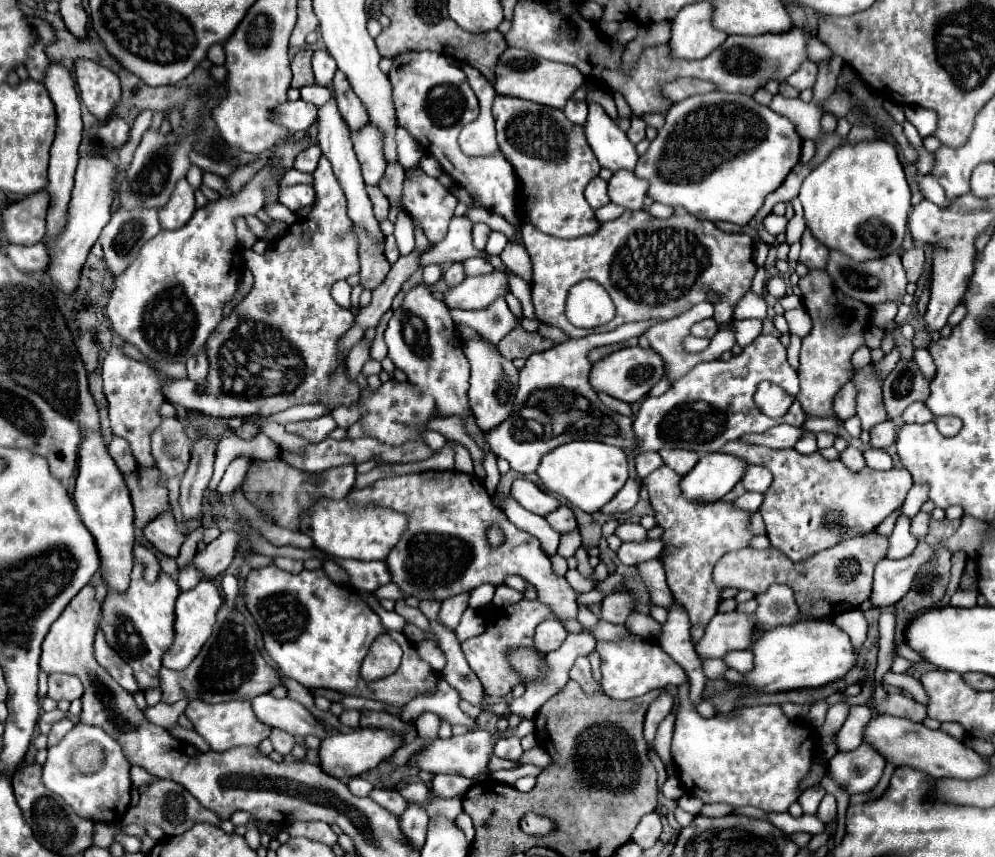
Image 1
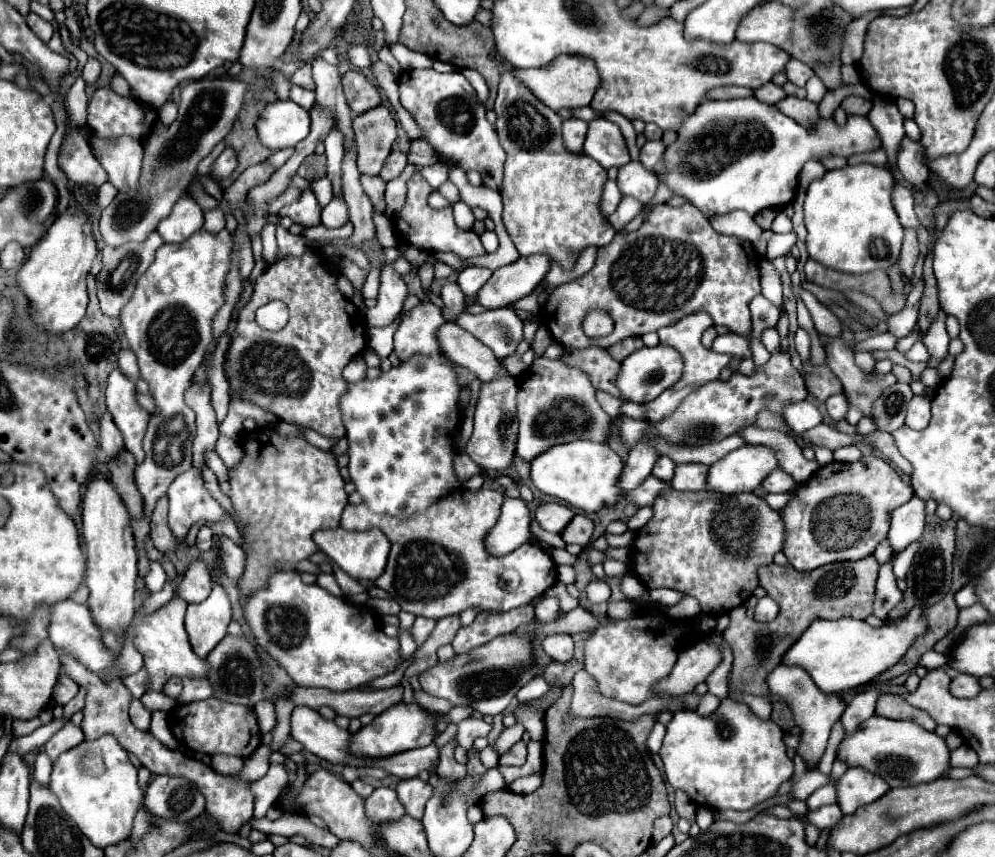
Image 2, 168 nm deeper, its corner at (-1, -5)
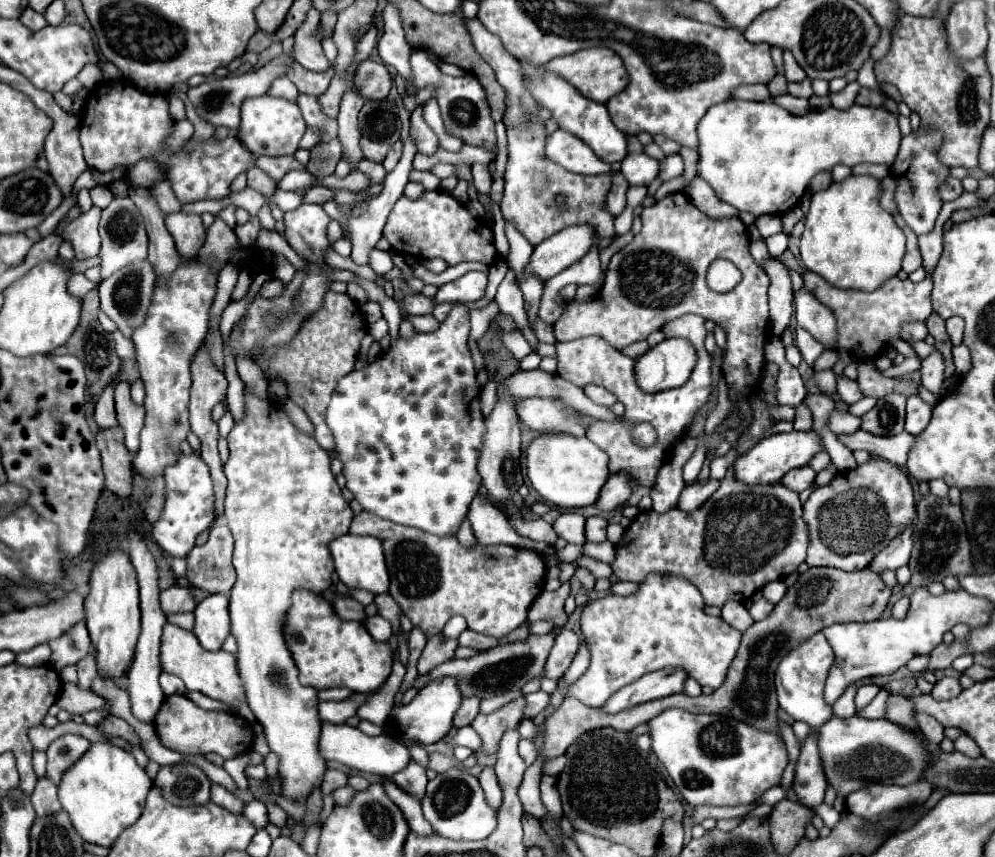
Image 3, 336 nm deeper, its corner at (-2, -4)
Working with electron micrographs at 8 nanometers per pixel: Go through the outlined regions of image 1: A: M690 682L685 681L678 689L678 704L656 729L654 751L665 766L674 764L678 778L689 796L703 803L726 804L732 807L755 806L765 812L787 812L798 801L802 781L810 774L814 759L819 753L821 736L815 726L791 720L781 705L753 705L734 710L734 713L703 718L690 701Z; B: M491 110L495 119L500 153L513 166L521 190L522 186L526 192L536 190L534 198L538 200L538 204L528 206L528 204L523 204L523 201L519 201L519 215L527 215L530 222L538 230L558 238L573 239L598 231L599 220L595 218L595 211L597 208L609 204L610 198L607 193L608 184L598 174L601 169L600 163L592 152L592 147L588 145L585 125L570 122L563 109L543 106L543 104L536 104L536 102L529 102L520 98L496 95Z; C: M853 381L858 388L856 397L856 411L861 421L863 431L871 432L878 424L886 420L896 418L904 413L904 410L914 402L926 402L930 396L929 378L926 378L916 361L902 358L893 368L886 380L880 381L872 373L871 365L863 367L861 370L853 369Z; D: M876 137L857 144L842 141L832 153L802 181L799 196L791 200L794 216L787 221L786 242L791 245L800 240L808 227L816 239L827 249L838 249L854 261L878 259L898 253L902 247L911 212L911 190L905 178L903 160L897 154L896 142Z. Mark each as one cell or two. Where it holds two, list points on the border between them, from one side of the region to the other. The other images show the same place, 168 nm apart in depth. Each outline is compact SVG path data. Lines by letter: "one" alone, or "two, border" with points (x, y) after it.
A: two, border (678, 703), (672, 731), (673, 736), (670, 742), (670, 753), (673, 763)
B: two, border (598, 177), (594, 177), (584, 188), (585, 200), (594, 211)
C: two, border (883, 381), (882, 400), (888, 418)
D: two, border (797, 197), (802, 206), (807, 226)

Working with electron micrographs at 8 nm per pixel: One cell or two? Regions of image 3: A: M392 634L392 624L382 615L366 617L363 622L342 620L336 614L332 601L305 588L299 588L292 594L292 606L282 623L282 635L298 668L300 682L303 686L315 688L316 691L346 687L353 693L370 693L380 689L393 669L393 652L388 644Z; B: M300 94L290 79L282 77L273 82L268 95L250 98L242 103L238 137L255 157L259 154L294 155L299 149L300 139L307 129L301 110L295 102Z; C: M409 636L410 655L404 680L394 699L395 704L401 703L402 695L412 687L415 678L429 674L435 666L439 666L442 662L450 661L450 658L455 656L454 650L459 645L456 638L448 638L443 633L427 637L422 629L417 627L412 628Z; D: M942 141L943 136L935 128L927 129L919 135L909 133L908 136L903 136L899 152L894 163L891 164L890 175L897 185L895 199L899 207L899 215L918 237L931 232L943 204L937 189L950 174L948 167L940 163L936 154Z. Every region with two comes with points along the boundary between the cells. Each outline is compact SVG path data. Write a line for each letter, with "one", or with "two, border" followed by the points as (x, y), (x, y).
A: two, border (363, 622), (367, 631), (375, 639), (387, 641)
B: two, border (268, 95), (284, 97), (294, 101)
C: two, border (428, 637), (416, 663), (416, 671), (419, 674)
D: one

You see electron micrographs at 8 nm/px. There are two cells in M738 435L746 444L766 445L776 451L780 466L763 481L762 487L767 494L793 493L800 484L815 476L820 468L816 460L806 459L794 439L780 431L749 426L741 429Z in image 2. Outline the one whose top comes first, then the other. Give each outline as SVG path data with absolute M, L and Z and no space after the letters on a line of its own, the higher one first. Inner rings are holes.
M754 426L741 429L738 432L746 444L766 445L776 451L778 461L787 474L791 474L796 483L803 484L815 476L820 468L816 460L808 461L802 453L800 446L780 431L758 429Z
M781 466L777 467L767 478L764 479L762 487L767 494L793 493L799 486L791 474L787 474Z

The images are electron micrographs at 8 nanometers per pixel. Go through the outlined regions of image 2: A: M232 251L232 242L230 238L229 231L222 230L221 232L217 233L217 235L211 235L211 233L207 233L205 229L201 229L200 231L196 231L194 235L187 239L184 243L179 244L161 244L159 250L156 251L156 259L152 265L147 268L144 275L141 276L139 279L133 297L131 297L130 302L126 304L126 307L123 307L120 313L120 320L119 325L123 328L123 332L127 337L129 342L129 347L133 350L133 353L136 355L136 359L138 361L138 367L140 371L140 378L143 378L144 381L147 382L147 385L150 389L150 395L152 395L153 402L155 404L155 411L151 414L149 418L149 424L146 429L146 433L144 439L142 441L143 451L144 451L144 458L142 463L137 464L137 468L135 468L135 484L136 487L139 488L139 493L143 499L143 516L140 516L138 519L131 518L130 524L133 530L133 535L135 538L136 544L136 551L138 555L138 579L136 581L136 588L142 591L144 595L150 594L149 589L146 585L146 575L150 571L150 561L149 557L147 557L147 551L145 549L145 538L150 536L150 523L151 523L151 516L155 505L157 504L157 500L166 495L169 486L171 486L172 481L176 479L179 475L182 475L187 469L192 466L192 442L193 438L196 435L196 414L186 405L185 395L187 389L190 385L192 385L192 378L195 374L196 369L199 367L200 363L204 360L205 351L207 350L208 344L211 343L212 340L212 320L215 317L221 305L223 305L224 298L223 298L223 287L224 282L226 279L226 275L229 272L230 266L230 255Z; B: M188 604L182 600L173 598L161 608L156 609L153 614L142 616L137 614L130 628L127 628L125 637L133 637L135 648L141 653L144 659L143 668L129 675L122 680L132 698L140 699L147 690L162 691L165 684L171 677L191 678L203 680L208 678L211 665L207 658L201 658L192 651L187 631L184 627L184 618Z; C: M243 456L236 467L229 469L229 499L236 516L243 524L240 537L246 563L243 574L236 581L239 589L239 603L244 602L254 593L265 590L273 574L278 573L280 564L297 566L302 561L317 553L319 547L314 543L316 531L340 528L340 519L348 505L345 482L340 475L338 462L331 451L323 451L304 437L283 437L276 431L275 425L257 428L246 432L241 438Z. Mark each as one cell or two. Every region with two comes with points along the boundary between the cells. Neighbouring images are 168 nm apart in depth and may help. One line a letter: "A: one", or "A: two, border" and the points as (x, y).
A: one
B: one
C: one

